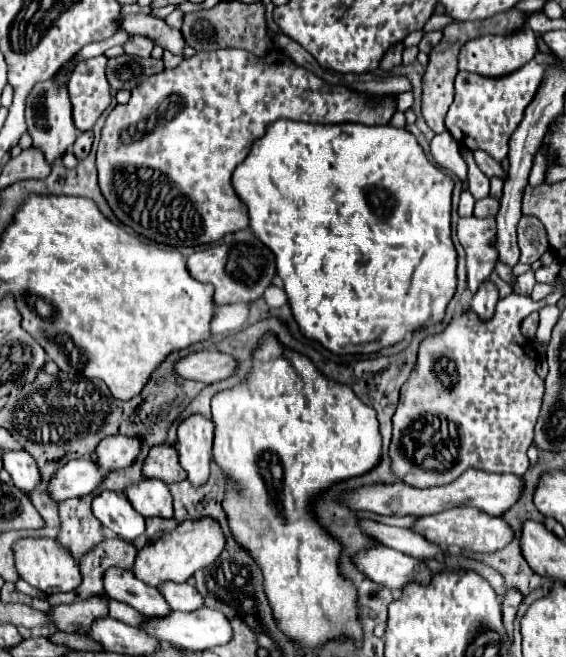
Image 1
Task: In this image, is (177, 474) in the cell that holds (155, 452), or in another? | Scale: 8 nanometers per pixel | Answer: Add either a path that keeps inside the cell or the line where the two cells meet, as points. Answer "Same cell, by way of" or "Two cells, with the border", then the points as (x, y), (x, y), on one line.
Same cell, by way of (166, 466)

